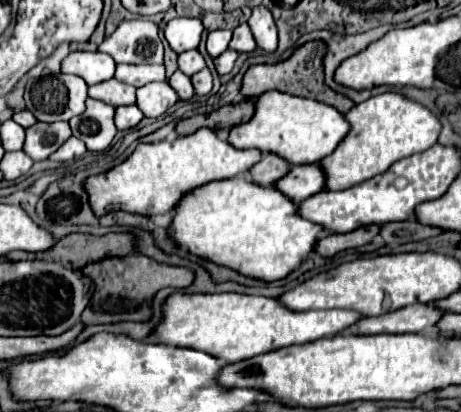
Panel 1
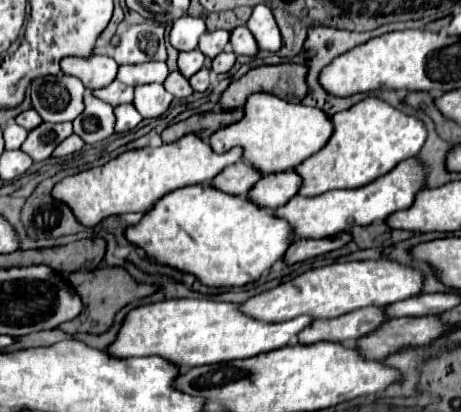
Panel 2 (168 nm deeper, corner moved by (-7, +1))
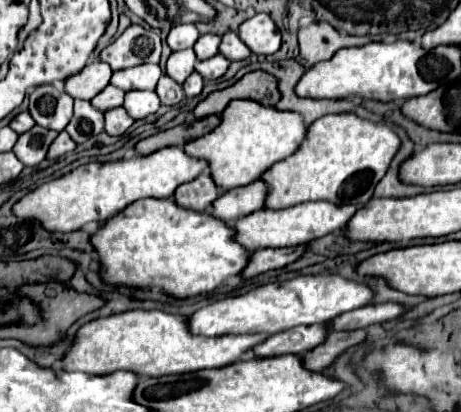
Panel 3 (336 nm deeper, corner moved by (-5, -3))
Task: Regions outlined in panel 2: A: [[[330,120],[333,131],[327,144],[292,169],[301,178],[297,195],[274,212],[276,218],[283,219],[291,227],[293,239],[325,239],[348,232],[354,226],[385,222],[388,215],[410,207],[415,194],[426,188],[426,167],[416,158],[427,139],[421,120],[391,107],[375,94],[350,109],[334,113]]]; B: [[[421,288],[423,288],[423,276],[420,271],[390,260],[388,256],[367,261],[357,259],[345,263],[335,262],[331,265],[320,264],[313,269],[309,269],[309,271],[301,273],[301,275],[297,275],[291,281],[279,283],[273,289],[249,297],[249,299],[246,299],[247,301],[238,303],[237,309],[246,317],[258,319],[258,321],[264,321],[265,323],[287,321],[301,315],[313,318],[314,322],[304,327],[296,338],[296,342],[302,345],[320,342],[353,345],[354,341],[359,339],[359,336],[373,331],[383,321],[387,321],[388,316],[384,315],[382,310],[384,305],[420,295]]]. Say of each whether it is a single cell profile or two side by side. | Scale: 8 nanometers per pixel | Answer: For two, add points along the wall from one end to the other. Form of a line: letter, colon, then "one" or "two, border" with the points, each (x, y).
A: two, border (415, 158), (406, 158), (364, 186), (326, 190), (314, 196), (297, 195)
B: two, border (381, 307), (378, 305), (367, 305), (331, 318), (314, 320)

